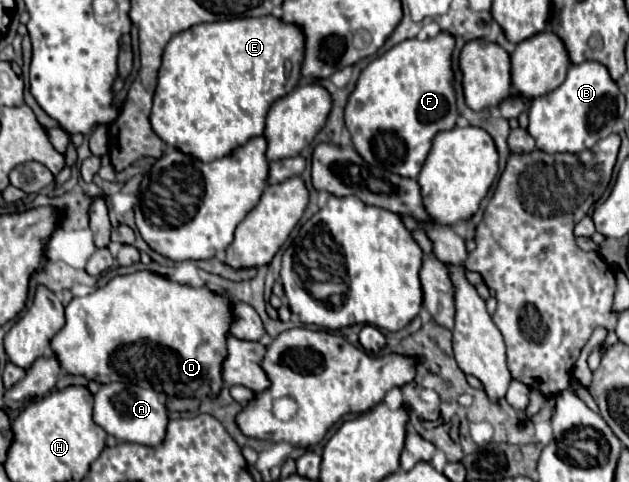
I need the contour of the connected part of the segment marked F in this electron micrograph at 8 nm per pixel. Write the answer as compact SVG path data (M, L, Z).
M448 33L426 41L406 39L360 73L344 117L354 149L366 163L402 177L418 177L434 135L450 131L458 119L452 89L452 49L454 37Z

